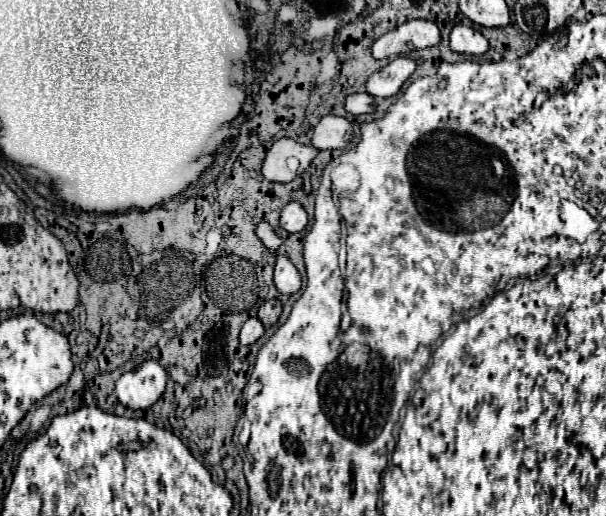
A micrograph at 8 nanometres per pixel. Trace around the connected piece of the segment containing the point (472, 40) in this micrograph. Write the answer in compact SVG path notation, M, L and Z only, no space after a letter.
M456 25L450 33L450 49L464 55L484 55L488 51L488 39L468 25Z

